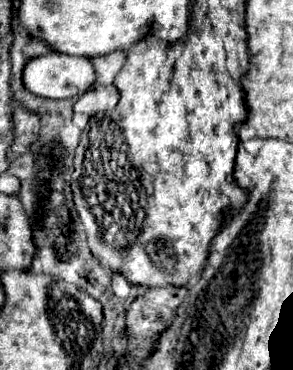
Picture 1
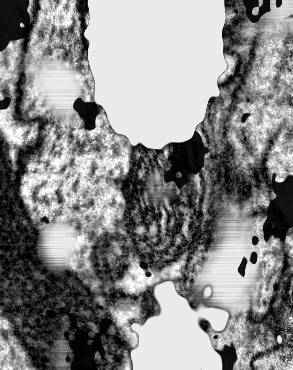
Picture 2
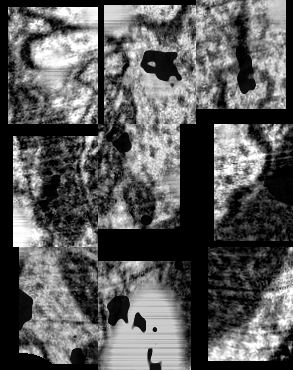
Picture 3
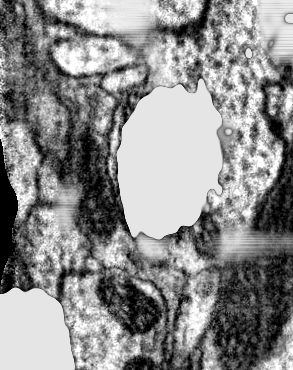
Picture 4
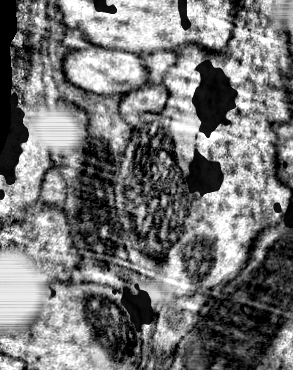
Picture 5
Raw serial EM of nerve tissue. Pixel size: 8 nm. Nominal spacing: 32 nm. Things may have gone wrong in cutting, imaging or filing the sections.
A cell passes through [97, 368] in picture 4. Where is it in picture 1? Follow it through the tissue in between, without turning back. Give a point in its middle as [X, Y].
[52, 341]

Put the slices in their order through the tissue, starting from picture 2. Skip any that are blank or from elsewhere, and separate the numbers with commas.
2, 4, 3, 5, 1

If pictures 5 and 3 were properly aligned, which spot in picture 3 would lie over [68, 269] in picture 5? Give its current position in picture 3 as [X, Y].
[37, 245]

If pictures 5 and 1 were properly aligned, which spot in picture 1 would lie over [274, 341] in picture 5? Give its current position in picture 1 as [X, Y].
[241, 340]

